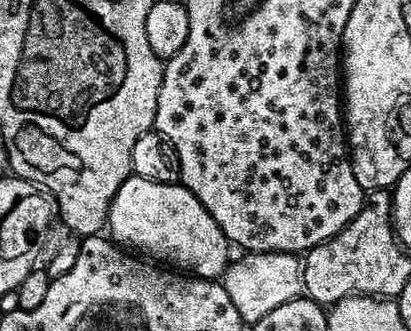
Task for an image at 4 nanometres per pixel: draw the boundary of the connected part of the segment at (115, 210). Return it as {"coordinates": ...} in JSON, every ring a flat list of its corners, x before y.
{"coordinates":[[127,177,117,195,113,195,106,228,110,240,120,246,140,249,135,251,176,270,208,279,222,278,227,271,229,242,226,235,221,227,217,227,213,215,209,215,209,211,205,211,202,203,181,183,166,185,144,177]]}

